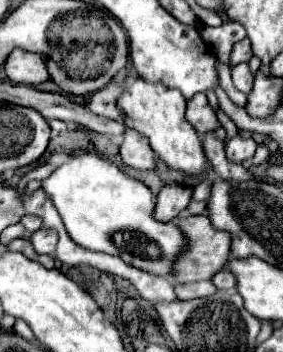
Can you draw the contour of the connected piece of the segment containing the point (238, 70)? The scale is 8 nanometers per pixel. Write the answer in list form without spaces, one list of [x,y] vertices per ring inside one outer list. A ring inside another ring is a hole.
[[[238,63],[236,67],[232,67],[232,81],[234,85],[242,91],[242,93],[250,93],[252,91],[252,83],[254,83],[254,73],[250,73],[248,63]]]

